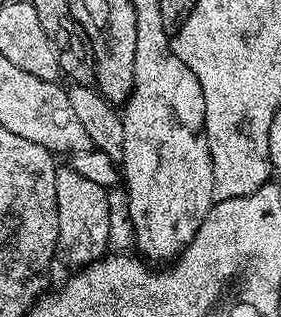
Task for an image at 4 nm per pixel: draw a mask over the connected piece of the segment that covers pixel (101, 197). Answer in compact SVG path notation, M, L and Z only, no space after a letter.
M70 166L57 169L55 178L55 202L59 210L59 238L51 276L54 281L64 282L75 272L100 260L106 255L108 242L107 190L77 173Z

